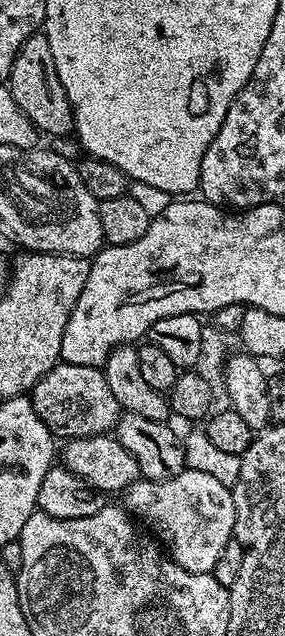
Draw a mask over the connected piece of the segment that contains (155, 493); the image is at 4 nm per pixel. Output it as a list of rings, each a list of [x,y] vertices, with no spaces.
[[[187,468],[167,480],[140,477],[124,491],[123,498],[124,509],[136,516],[173,562],[187,572],[212,574],[223,548],[234,541],[233,491],[207,472]]]

